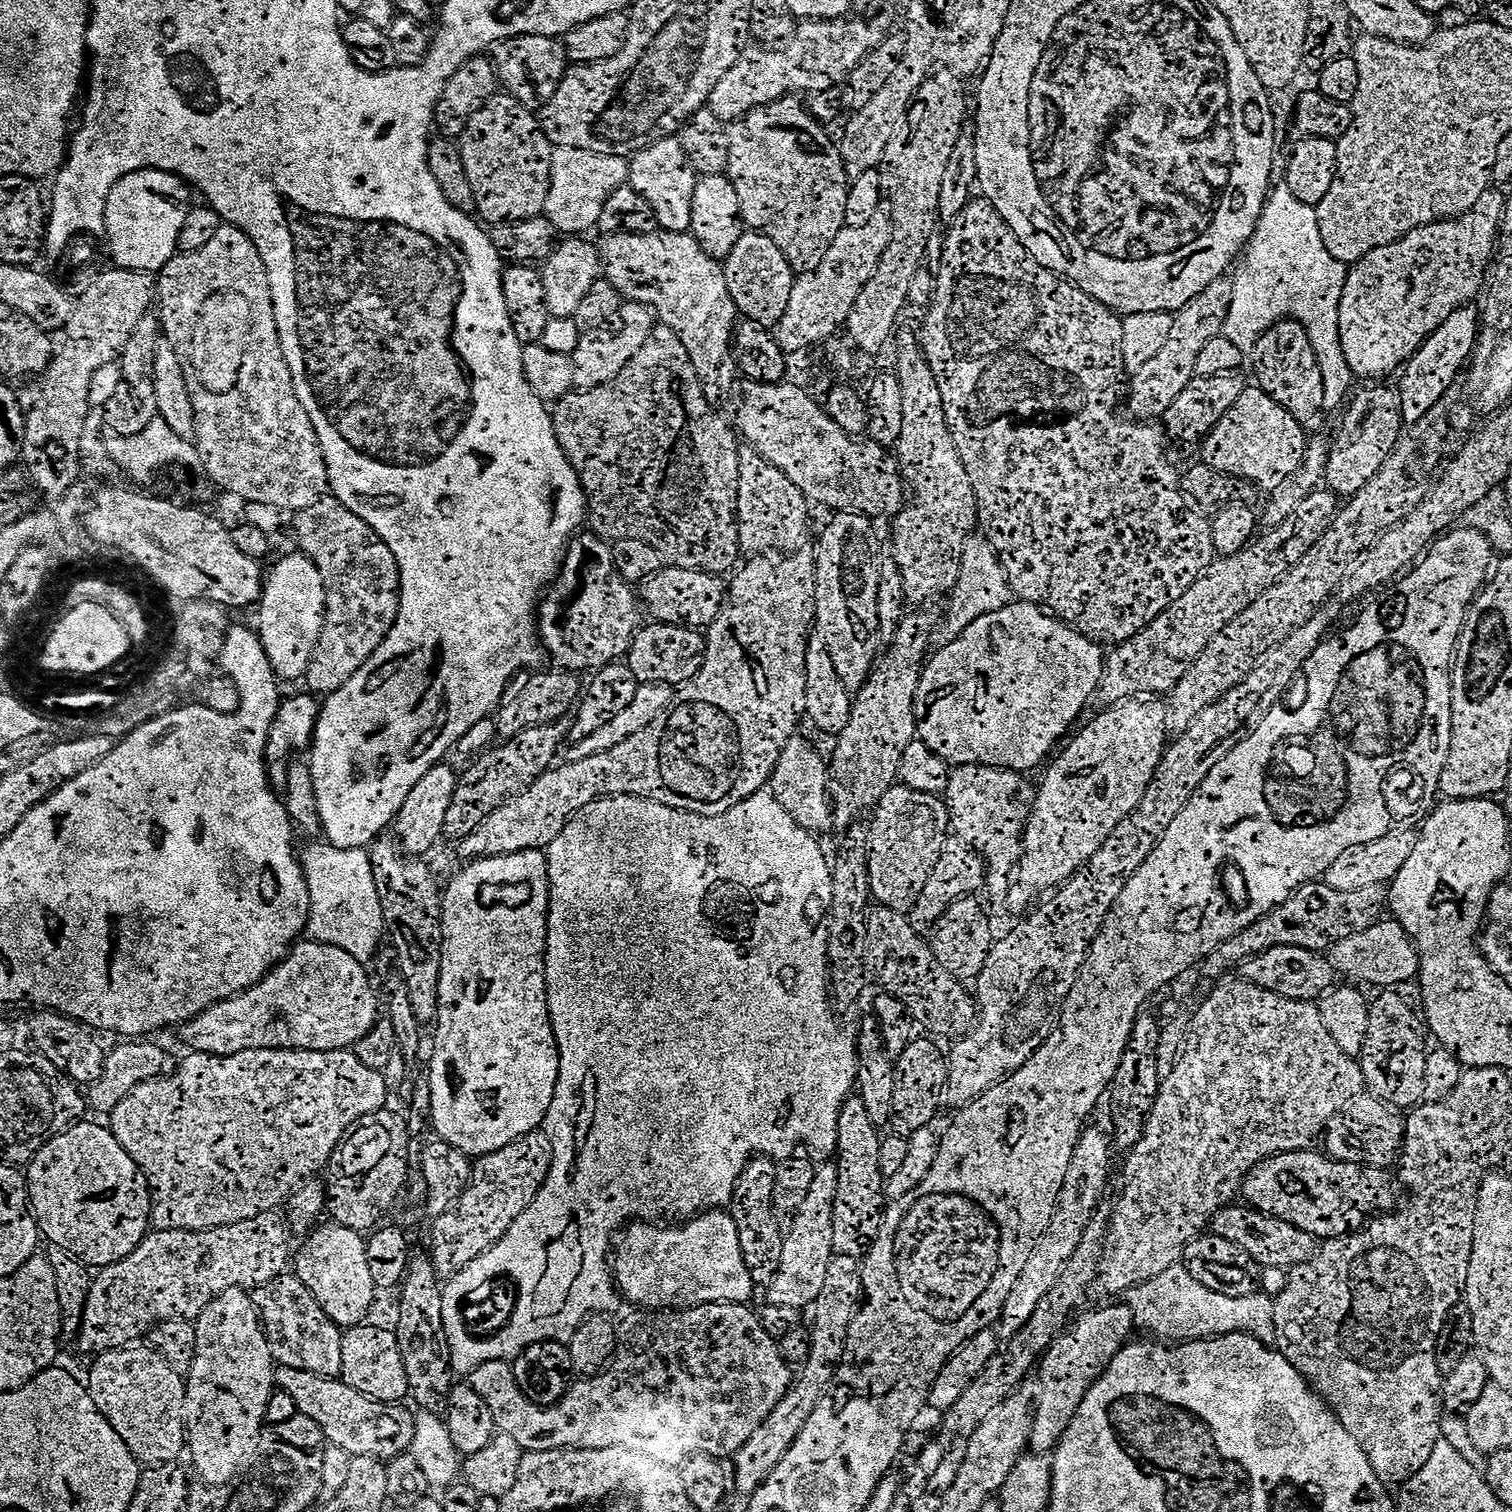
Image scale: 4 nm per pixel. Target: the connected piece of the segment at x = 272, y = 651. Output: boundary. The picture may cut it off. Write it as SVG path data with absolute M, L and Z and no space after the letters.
M295 555L278 561L276 569L267 573L264 591L258 601L258 635L270 658L270 666L281 681L307 677L316 643L320 641L320 631L324 628L324 579L311 558Z

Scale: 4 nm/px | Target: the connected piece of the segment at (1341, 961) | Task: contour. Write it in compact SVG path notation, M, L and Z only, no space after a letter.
M1392 918L1381 919L1365 933L1332 945L1330 959L1341 973L1349 972L1361 980L1361 985L1373 984L1376 990L1392 990L1400 986L1396 984L1415 981L1420 971L1420 958L1414 941L1406 934L1403 926Z

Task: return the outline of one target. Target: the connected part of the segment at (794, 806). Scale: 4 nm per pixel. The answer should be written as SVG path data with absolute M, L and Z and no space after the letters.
M797 734L792 741L782 750L780 760L776 764L776 770L772 774L770 790L778 798L778 802L808 832L820 834L820 831L831 822L834 817L834 804L830 799L830 764L827 759L820 757L820 752L808 740L803 740L803 735Z

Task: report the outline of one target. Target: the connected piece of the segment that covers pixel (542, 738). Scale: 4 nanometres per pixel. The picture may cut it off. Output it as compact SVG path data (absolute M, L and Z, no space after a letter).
M564 722L534 726L505 739L501 748L482 757L465 776L459 777L456 793L446 813L443 835L453 842L459 842L474 834L474 830L478 830L478 826L482 826L482 822L494 814L494 810L530 790L530 786L534 786L534 782L538 782L538 778L542 778L557 763L556 751L569 736L569 725Z

